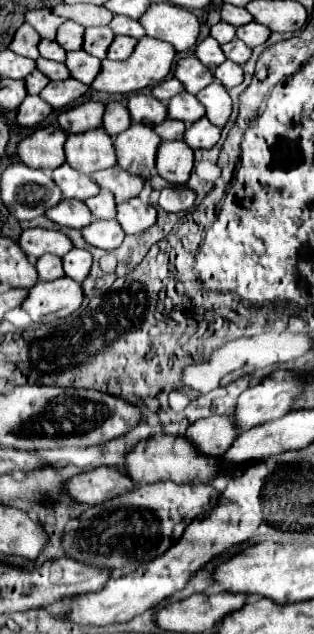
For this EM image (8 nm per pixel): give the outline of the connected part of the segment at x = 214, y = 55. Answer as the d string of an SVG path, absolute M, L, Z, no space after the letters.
M206 37L202 43L198 43L194 55L210 69L216 69L220 63L226 61L220 43L216 43L216 39L212 39L212 37Z

